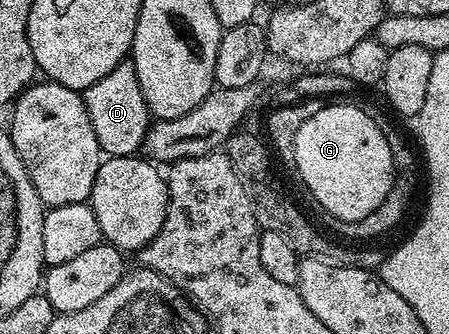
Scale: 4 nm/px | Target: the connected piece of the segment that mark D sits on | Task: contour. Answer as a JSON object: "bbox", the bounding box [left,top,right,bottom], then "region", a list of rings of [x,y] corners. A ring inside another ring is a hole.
{"bbox":[82,60,149,158],"region":[[[129,60],[117,64],[109,76],[101,76],[97,84],[82,91],[83,103],[89,112],[97,144],[104,155],[112,158],[130,158],[143,148],[149,125],[149,111],[145,96],[141,96],[141,84],[137,84],[135,65]]]}

